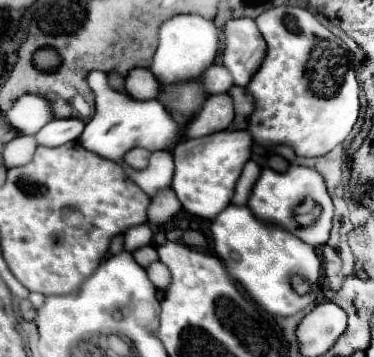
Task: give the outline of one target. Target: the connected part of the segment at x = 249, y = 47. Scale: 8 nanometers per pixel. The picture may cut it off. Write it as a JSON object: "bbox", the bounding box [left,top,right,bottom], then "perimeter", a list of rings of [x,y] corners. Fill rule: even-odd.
{"bbox":[224,18,266,86],"perimeter":[[[252,18],[226,22],[224,36],[224,66],[232,72],[236,86],[248,86],[266,56],[266,42]]]}

